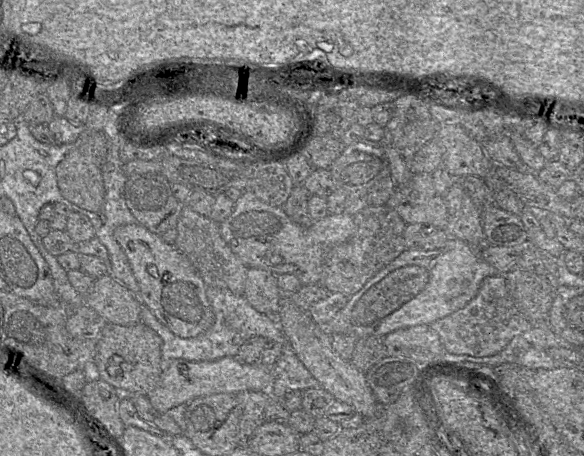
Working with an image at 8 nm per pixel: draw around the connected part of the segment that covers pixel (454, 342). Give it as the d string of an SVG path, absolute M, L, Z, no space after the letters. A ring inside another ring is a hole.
M503 274L486 277L476 296L465 307L430 324L445 351L473 357L493 356L501 352L515 336L531 326L510 295Z

